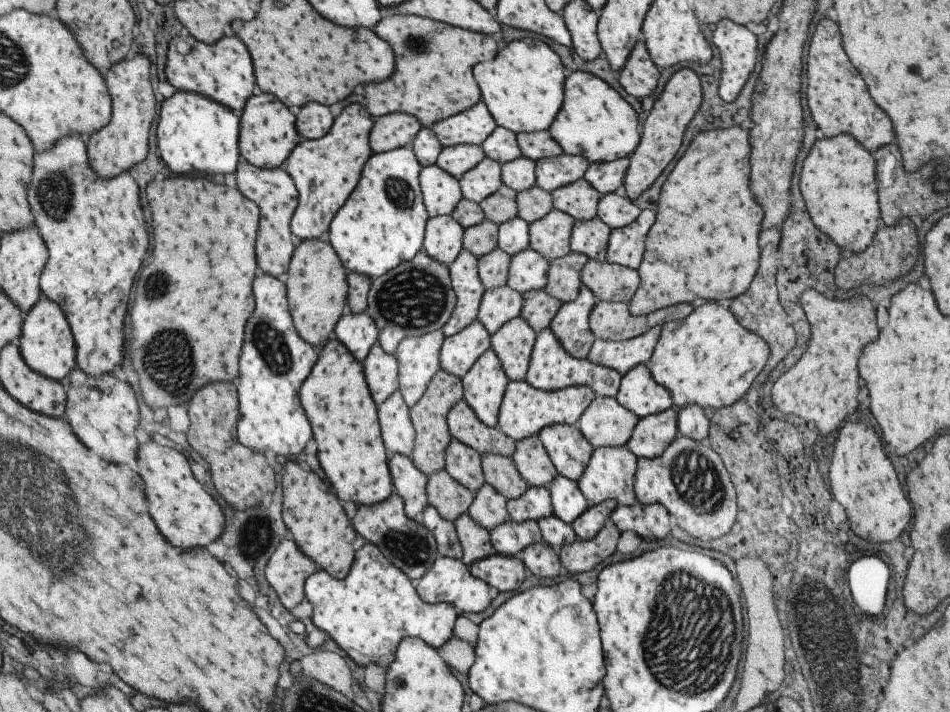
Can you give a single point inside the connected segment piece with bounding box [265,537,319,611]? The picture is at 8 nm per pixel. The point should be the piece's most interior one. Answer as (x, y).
(288, 568)

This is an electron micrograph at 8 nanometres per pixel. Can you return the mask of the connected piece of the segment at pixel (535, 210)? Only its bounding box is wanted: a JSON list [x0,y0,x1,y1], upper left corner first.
[516,185,553,224]

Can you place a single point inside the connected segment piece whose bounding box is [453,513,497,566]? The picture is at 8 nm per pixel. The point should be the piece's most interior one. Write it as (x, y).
(475, 539)

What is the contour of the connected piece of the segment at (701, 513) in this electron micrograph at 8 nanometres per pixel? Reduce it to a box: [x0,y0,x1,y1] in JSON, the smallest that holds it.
[634,434,737,538]

